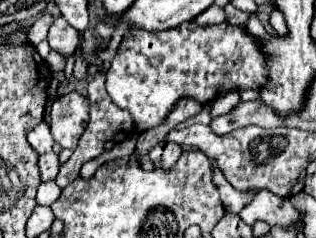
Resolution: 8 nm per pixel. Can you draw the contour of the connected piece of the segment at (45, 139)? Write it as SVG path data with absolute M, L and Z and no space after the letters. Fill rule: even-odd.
M41 122L39 126L35 126L29 136L27 136L29 144L37 150L37 154L45 154L45 152L51 152L51 146L53 146L53 136L49 132L49 126L45 122Z

